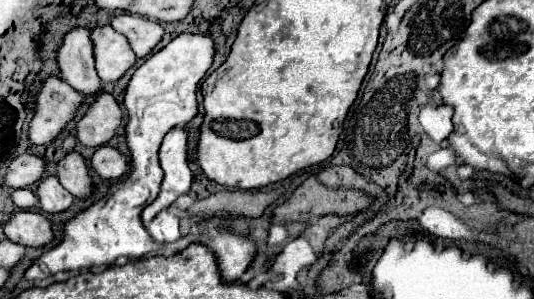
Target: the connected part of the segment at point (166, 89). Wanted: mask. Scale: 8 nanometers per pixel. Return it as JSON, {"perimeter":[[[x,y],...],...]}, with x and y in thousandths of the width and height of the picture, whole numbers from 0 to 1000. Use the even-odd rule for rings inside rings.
{"perimeter":[[[328,120],[313,154],[275,187],[275,201],[253,227],[230,314],[230,355],[238,368],[234,468],[245,508],[245,575],[215,609],[189,669],[170,682],[170,696],[144,709],[140,729],[118,756],[114,809],[62,870],[62,883],[47,903],[51,936],[92,930],[114,903],[204,890],[227,856],[264,863],[294,829],[290,803],[283,803],[264,749],[264,702],[275,689],[275,676],[283,682],[294,662],[305,602],[294,502],[305,455],[324,421],[346,421],[369,381],[369,281],[391,234],[399,174],[403,161],[391,120]]]}

